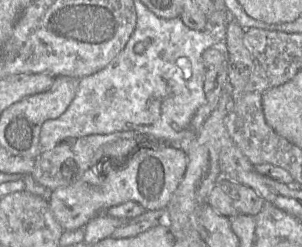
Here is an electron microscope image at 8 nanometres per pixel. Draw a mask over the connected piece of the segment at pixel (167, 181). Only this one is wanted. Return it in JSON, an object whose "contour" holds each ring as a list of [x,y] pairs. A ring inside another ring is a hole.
{"contour":[[[159,143],[155,148],[142,148],[107,169],[98,170],[97,165],[93,165],[76,182],[51,191],[51,211],[63,230],[75,230],[83,228],[90,219],[105,213],[109,207],[125,201],[135,201],[145,210],[163,209],[182,180],[187,161],[186,151],[181,147]]]}

